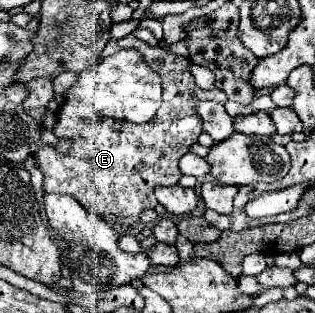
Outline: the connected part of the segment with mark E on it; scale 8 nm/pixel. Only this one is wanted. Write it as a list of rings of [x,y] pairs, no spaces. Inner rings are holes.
[[[111,39],[100,54],[97,65],[89,64],[86,70],[98,66],[104,58],[118,52],[118,48],[119,50],[136,48],[144,56],[144,62],[147,62],[162,78],[164,102],[158,114],[144,124],[104,116],[100,116],[98,122],[90,122],[90,110],[76,110],[76,104],[72,106],[68,100],[64,100],[64,104],[58,110],[58,124],[54,126],[52,132],[58,138],[72,140],[70,154],[62,156],[50,144],[46,144],[40,146],[40,150],[36,150],[32,158],[36,160],[36,166],[44,174],[46,192],[72,194],[92,214],[98,214],[108,222],[118,222],[130,228],[132,224],[140,222],[142,210],[154,208],[158,204],[154,198],[156,186],[178,184],[182,176],[178,160],[182,158],[182,154],[190,150],[190,146],[198,140],[198,134],[202,132],[200,118],[196,116],[196,102],[203,97],[203,100],[215,100],[225,104],[227,96],[218,89],[203,90],[198,87],[188,70],[190,60],[184,56],[168,52],[158,45],[150,46],[145,42],[119,43]],[[176,64],[184,64],[184,68],[178,68]]]

